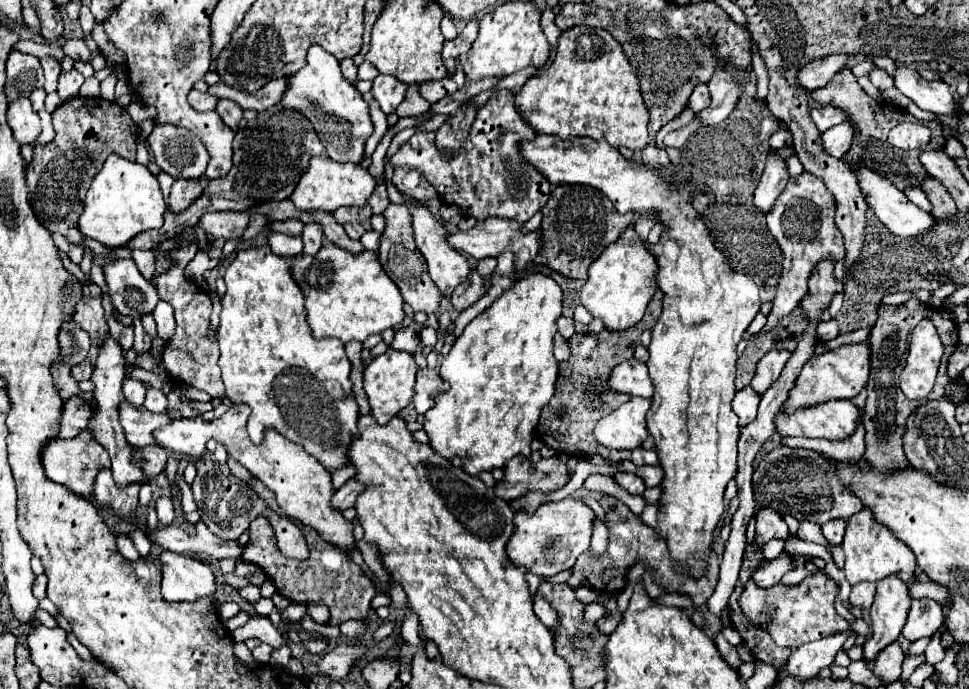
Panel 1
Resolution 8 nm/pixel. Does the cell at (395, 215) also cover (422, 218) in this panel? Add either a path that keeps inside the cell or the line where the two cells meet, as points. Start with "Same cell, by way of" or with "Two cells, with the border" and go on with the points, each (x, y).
Two cells, with the border (406, 205), (411, 211), (411, 216), (413, 216), (412, 225), (415, 244), (426, 260), (429, 273)

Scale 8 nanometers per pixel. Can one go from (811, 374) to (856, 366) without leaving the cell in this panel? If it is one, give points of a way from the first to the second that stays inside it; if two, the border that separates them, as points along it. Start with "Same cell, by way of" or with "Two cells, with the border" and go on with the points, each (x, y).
Same cell, by way of (829, 358), (854, 368)

